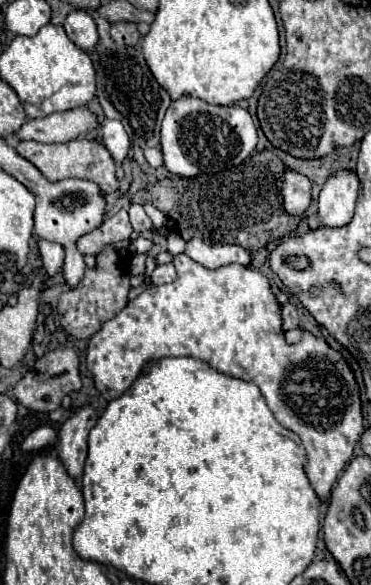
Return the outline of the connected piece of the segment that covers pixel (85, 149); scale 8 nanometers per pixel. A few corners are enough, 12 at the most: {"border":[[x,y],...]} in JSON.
{"border":[[22,140],[16,152],[50,182],[94,180],[102,194],[120,182],[98,140]]}

